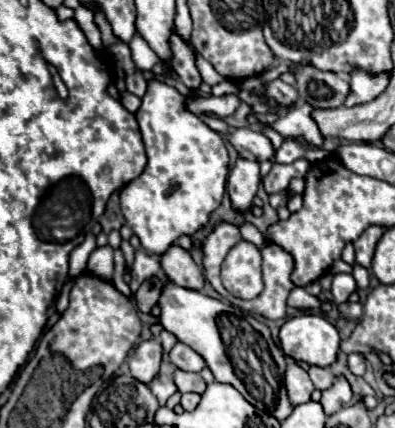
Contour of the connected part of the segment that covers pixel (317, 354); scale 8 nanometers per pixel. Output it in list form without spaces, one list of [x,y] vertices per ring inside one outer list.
[[[301,314],[283,324],[281,332],[281,350],[301,360],[309,366],[331,366],[339,354],[341,334],[339,330],[315,314]]]

